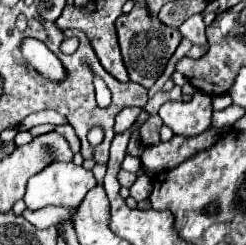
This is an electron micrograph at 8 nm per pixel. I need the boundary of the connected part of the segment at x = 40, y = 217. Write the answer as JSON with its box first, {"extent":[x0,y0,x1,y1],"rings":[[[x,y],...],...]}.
{"extent":[22,207,74,229],"rings":[[[44,207],[38,211],[26,209],[22,217],[30,221],[36,229],[48,229],[50,225],[58,225],[62,219],[72,219],[74,209],[64,209],[64,207]]]}

